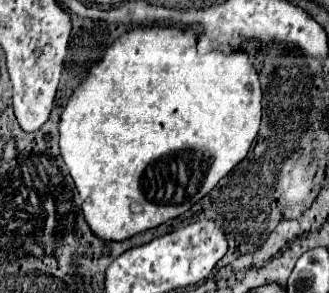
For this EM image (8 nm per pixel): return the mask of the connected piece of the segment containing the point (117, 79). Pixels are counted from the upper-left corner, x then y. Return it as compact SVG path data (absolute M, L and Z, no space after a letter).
M136 25L122 33L106 51L106 55L90 69L88 77L82 79L82 83L74 89L74 93L68 99L66 109L60 117L60 155L74 179L74 185L82 197L82 211L84 219L90 227L90 231L102 239L102 241L126 241L132 235L138 235L142 231L154 229L168 219L176 219L190 211L194 203L198 203L204 195L208 195L216 183L226 177L250 151L252 141L256 139L258 127L260 127L260 111L262 111L262 89L258 83L258 73L244 51L234 51L230 55L224 55L220 51L210 51L206 55L198 55L196 51L198 37L192 29L180 29L180 27L162 27L162 25Z

